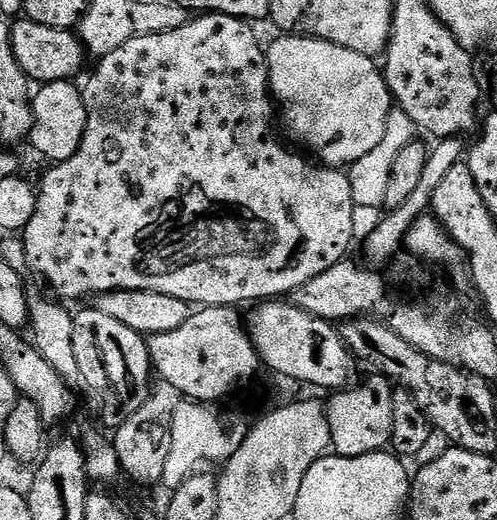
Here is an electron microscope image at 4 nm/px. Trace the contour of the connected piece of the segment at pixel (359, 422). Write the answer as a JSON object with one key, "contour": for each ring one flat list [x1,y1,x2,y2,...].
{"contour":[[374,377,360,387,348,386,340,390,326,404,327,420,331,430,331,447,334,454,345,459,371,455,374,451,384,450,391,442,393,433,392,384,386,378]]}

